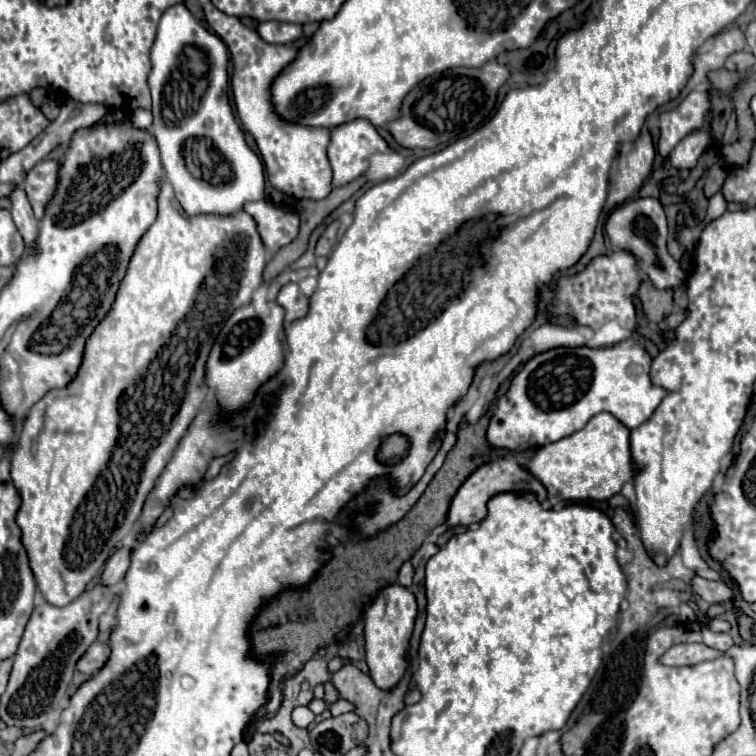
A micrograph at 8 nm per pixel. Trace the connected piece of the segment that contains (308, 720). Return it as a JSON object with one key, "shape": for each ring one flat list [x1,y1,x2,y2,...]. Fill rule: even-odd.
{"shape":[[301,706,301,708,295,708,295,710,293,710,293,722,295,722,297,726,307,728,309,724,313,724,313,720,315,720,315,716,313,716,313,712,311,712,309,708]]}

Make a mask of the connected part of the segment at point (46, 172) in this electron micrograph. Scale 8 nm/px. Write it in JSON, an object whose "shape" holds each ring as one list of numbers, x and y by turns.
{"shape":[[43,160,25,178,23,188,27,192,27,198,33,206,37,220,43,220,47,204,53,200,53,196,57,192,59,172,61,172,59,160]]}

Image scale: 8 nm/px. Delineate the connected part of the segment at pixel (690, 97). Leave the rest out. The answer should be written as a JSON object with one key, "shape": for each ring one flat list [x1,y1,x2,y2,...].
{"shape":[[693,90,679,102,677,108,661,112,659,114,661,136,657,144,659,154,667,156,667,152,671,152,685,134,689,134,695,128,701,128,705,114,707,115,711,109,709,90,703,92]]}

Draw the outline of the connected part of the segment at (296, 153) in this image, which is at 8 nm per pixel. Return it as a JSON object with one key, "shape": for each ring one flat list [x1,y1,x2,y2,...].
{"shape":[[207,2,203,10,207,24,231,52,233,60,231,86,237,104,237,114,243,128,255,138,257,150,269,174,269,182,277,190,283,190,295,198,325,198,333,188,331,184,333,172,331,168,325,168,327,162,317,160,319,156,315,156,313,144,329,144,331,132,327,128,289,124,275,112,275,106,271,102,271,86,275,78,297,58,297,50,293,46,267,44,255,30,243,26,239,18,219,12,211,2]]}

